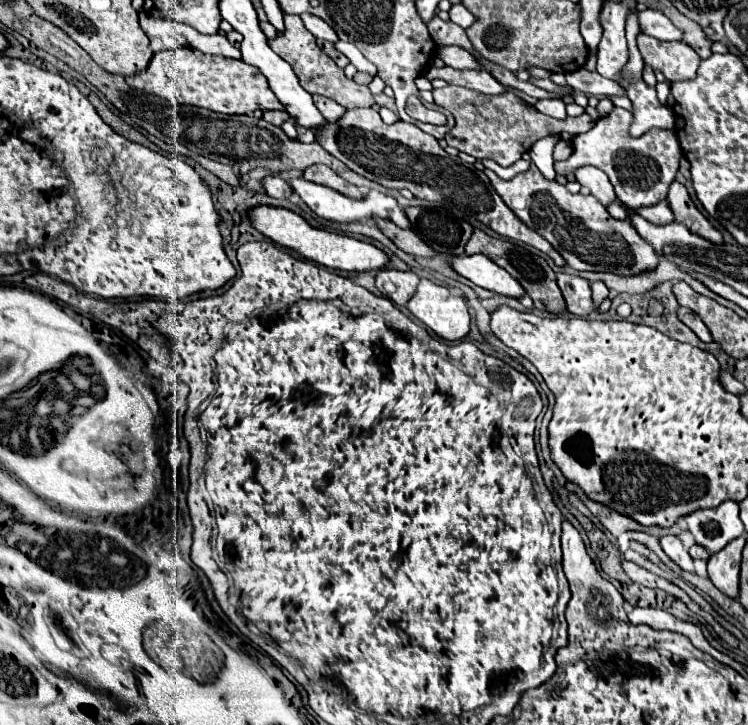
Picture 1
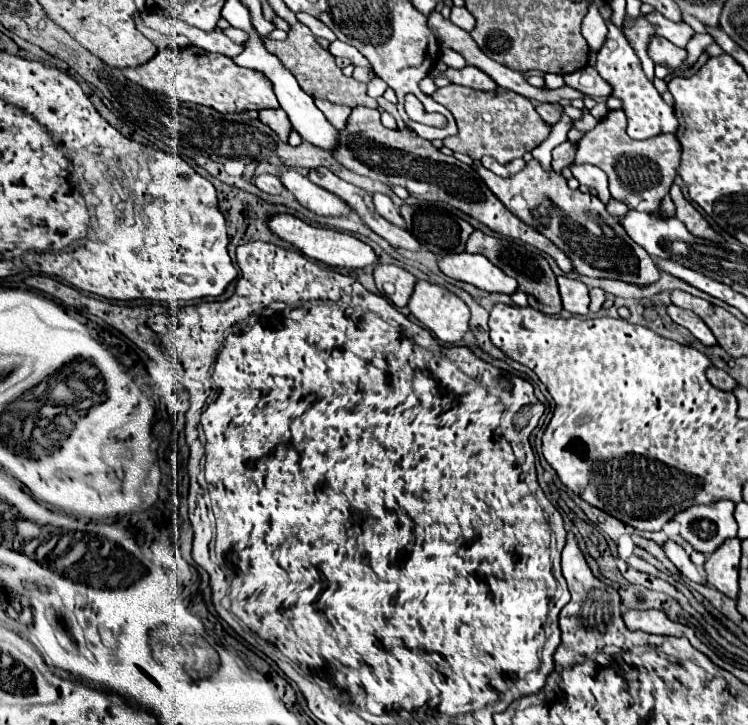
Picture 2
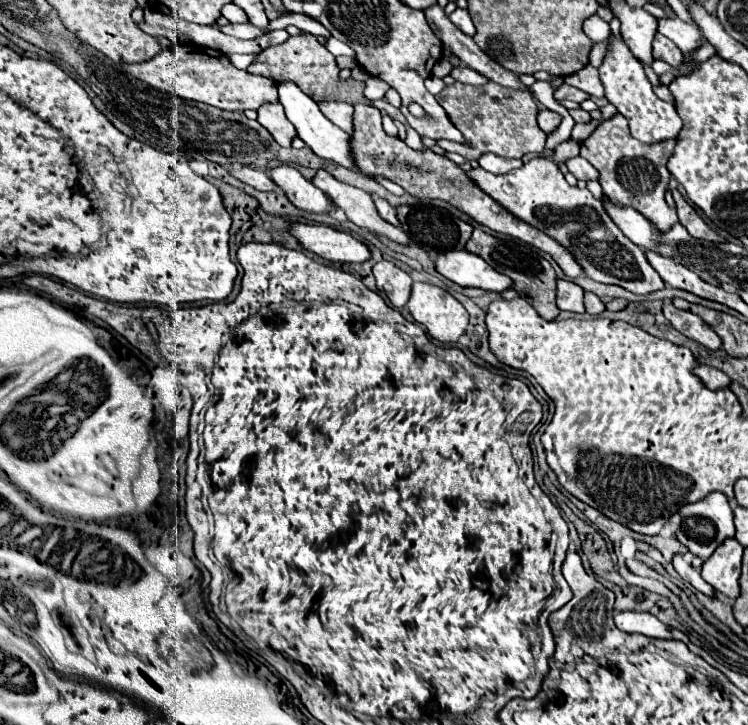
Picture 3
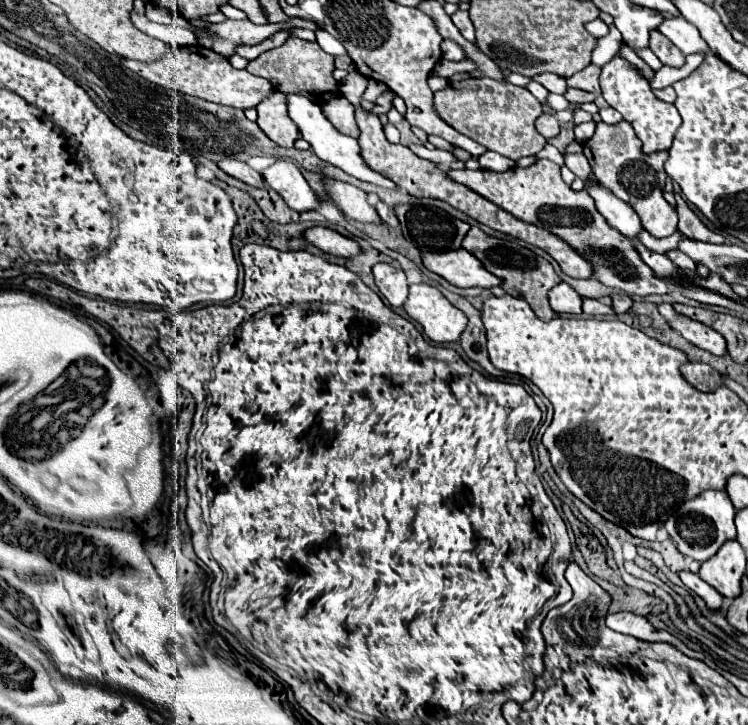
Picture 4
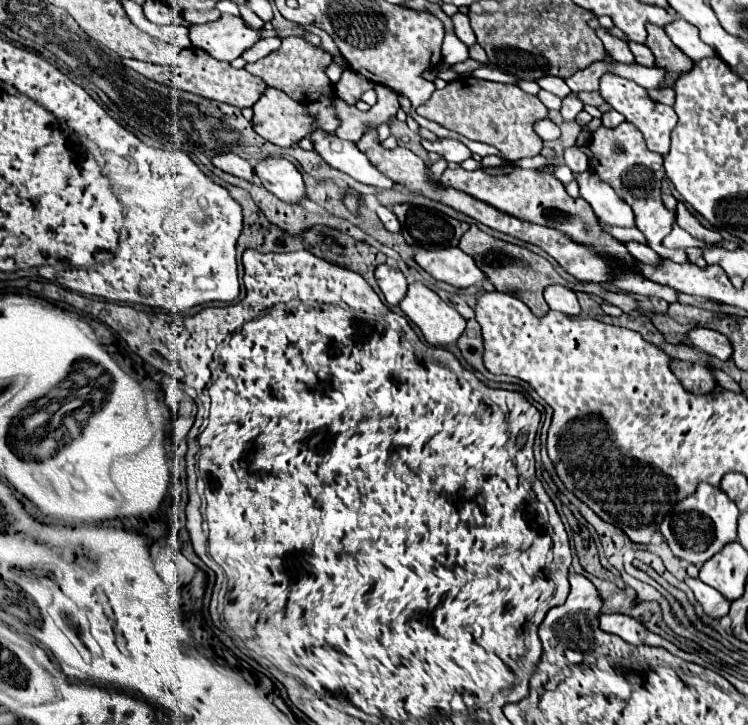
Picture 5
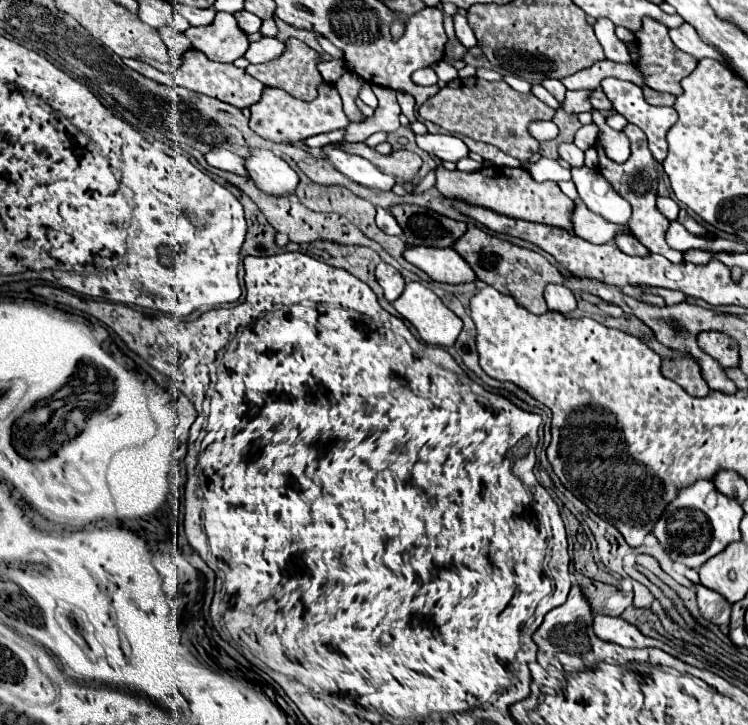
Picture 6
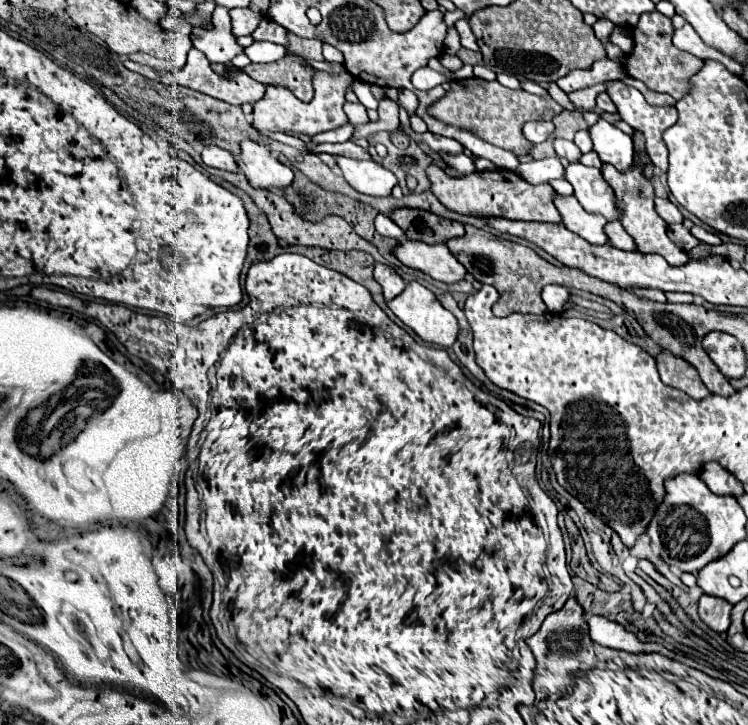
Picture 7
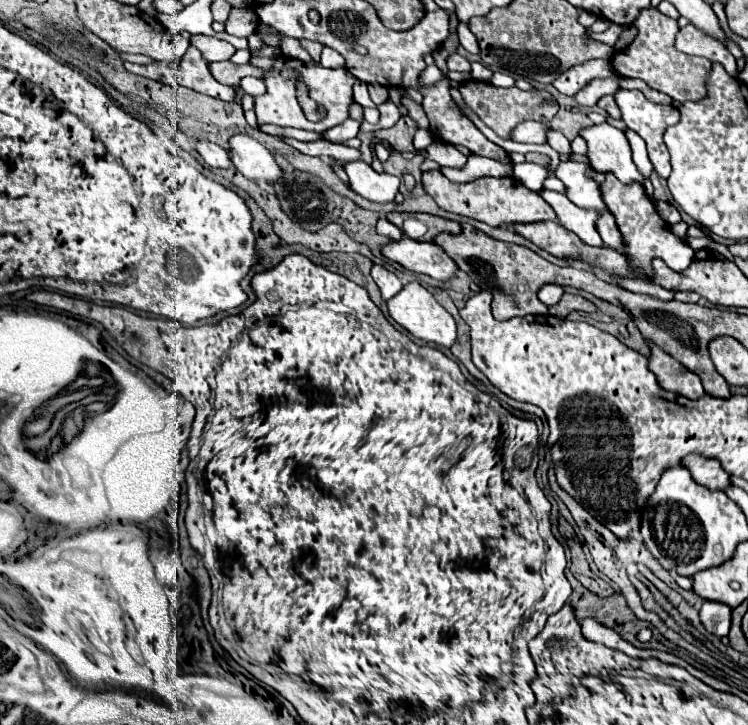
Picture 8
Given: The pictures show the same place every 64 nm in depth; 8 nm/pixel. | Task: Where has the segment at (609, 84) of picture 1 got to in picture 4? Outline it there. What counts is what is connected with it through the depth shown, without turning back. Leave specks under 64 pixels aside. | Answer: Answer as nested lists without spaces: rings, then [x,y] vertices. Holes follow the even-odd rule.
[[[590,64],[582,72],[576,72],[574,76],[570,76],[566,82],[572,88],[580,88],[580,90],[586,90],[586,92],[592,92],[592,94],[600,94],[598,76],[600,76],[600,68]]]

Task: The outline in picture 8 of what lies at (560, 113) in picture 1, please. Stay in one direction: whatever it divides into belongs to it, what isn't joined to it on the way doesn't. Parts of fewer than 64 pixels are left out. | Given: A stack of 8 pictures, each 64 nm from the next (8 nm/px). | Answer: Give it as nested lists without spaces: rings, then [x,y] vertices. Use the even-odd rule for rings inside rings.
[[[522,122],[512,132],[512,140],[514,142],[544,144],[546,142],[546,132],[548,132],[548,124],[544,124],[544,122]]]

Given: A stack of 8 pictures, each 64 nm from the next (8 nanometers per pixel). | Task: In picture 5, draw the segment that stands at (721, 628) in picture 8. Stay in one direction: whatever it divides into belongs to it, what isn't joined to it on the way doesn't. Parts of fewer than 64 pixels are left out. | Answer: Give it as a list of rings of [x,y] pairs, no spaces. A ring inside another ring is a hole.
[[[686,576],[684,582],[686,582],[688,588],[694,592],[696,600],[702,604],[702,608],[704,608],[704,612],[706,612],[708,616],[712,616],[712,618],[722,618],[722,616],[728,614],[730,602],[728,602],[722,594],[718,594],[718,590],[714,590],[712,586],[704,584],[702,580],[690,578],[690,576]]]

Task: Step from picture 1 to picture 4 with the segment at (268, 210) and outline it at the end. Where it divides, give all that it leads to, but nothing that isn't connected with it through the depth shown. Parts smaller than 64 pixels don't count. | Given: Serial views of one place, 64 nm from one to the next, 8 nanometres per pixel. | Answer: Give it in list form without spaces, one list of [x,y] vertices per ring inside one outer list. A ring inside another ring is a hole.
[[[314,226],[304,232],[304,240],[316,248],[320,248],[324,254],[336,256],[336,258],[354,258],[362,254],[362,248],[354,238],[342,236],[336,230],[324,228],[324,226]]]

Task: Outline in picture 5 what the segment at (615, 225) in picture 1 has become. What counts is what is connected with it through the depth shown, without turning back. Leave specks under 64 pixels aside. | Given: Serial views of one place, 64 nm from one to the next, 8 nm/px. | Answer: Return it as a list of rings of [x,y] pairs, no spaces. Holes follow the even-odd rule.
[[[512,164],[504,166],[504,168],[502,166],[500,168],[480,168],[474,172],[468,172],[464,168],[456,168],[456,170],[446,168],[444,174],[440,176],[440,184],[464,190],[466,194],[472,194],[474,198],[478,198],[514,218],[560,230],[562,234],[572,238],[576,244],[582,244],[590,250],[604,254],[606,258],[610,258],[614,262],[614,270],[612,270],[612,278],[610,278],[610,284],[614,288],[630,292],[630,294],[664,298],[670,304],[676,302],[676,290],[672,290],[670,286],[660,286],[660,284],[644,278],[636,268],[638,260],[632,254],[628,254],[628,248],[624,242],[620,242],[614,236],[610,236],[608,232],[604,232],[600,218],[592,212],[592,206],[584,198],[572,198],[566,192],[564,184],[554,176],[552,164],[546,164],[542,170],[522,170]]]

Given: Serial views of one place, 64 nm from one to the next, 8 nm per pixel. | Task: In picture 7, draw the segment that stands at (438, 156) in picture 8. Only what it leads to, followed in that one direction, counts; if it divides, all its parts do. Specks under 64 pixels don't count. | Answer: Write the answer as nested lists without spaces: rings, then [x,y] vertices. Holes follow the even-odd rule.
[[[442,154],[442,158],[444,158],[456,172],[460,172],[460,174],[468,174],[468,172],[474,172],[474,170],[476,170],[474,160],[472,160],[470,156],[466,156],[466,154],[458,154],[458,156],[446,156],[446,154]]]

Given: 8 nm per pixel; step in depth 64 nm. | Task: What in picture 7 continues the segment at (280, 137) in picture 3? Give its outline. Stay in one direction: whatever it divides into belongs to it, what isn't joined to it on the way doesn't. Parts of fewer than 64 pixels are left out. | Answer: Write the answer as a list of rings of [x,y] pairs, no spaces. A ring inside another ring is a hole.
[[[316,72],[312,84],[314,84],[314,98],[312,102],[300,102],[288,88],[280,88],[280,86],[268,86],[266,94],[260,102],[254,104],[254,122],[252,126],[262,132],[262,134],[272,134],[272,132],[294,132],[294,134],[306,134],[306,136],[314,136],[326,130],[334,130],[340,126],[348,124],[348,118],[342,110],[346,98],[346,88],[352,82],[352,74],[342,72],[336,76],[330,76],[326,72]]]

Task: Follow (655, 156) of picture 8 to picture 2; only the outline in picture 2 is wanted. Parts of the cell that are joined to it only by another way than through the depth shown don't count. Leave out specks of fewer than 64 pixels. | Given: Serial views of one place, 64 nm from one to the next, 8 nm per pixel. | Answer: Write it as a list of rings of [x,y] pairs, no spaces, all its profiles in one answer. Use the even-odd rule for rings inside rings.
[[[612,18],[606,20],[608,26],[608,36],[596,56],[596,70],[598,74],[614,88],[614,96],[618,96],[624,106],[622,110],[626,110],[628,116],[628,136],[634,140],[644,140],[656,134],[664,134],[664,132],[676,132],[676,116],[674,116],[674,108],[668,106],[662,96],[658,94],[658,90],[654,88],[652,82],[648,82],[648,78],[644,78],[640,60],[636,58],[636,52],[632,50],[630,42],[626,40],[622,26],[616,26],[612,22]]]

